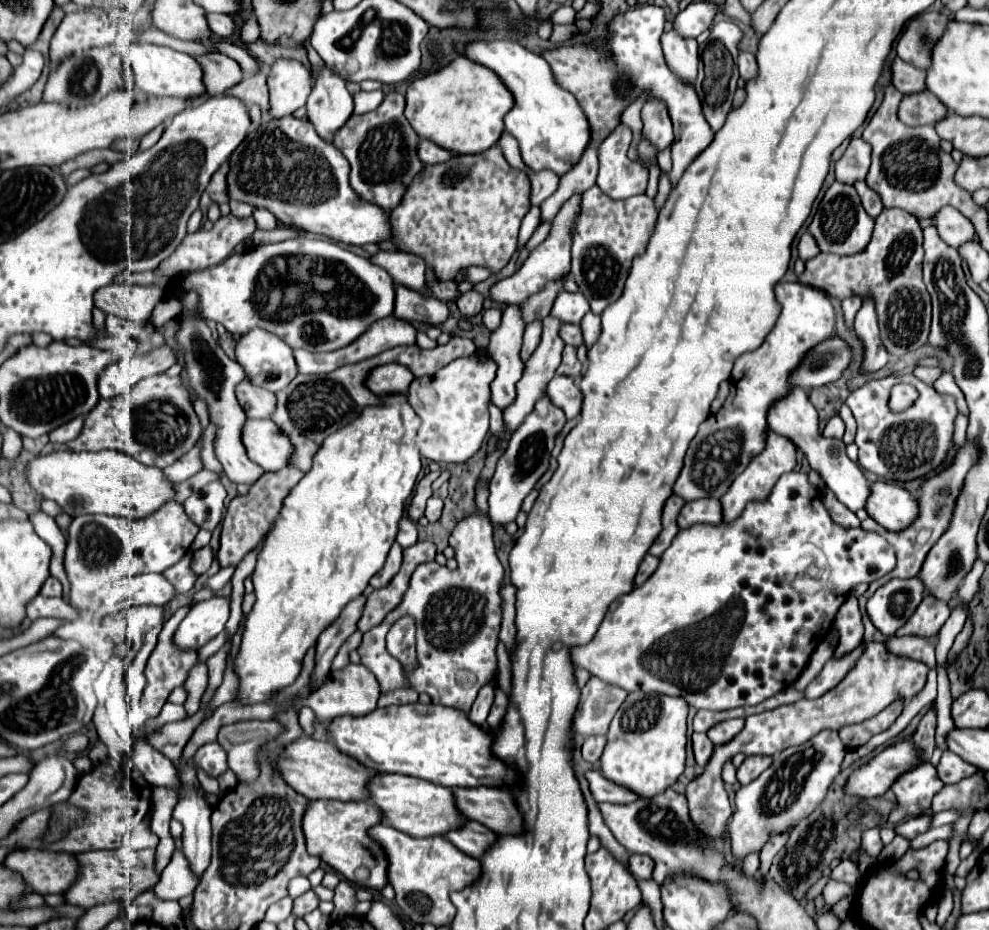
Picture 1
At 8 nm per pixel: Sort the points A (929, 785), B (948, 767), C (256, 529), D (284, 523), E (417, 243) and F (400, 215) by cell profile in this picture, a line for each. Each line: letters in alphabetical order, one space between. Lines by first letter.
A
B
C
D
E F

